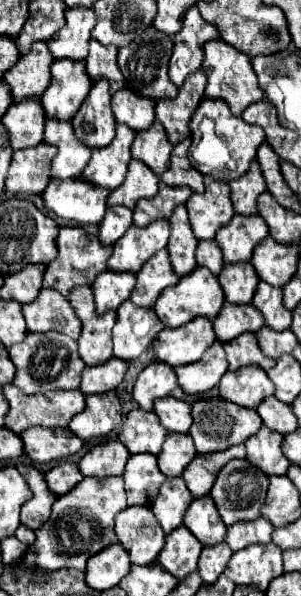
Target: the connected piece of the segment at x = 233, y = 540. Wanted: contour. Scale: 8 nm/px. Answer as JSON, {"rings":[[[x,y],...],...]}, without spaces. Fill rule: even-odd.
{"rings":[[[264,517],[254,521],[238,521],[232,527],[228,527],[226,543],[230,545],[232,551],[244,549],[254,543],[270,543],[272,531],[274,531],[272,523],[268,523],[268,519]]]}

